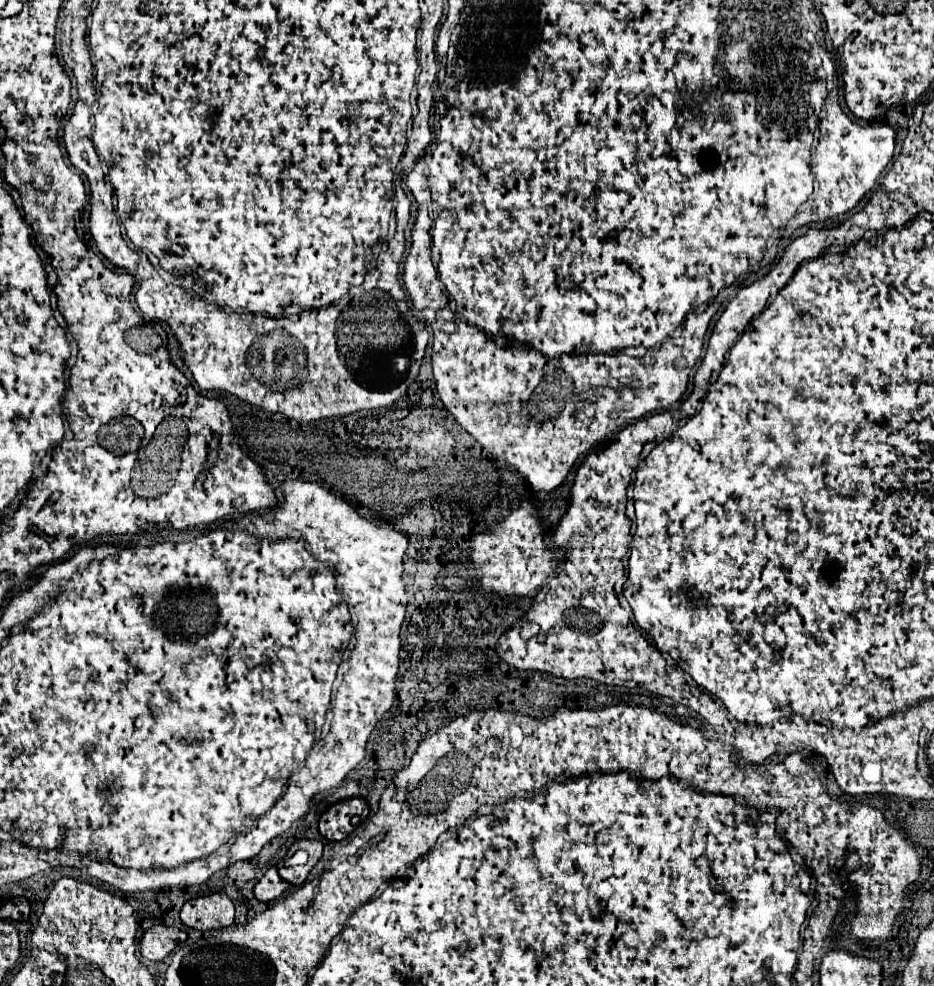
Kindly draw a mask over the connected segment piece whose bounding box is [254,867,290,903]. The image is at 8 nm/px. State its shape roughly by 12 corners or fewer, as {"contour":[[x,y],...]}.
{"contour":[[276,867],[254,887],[258,901],[272,901],[290,889]]}

